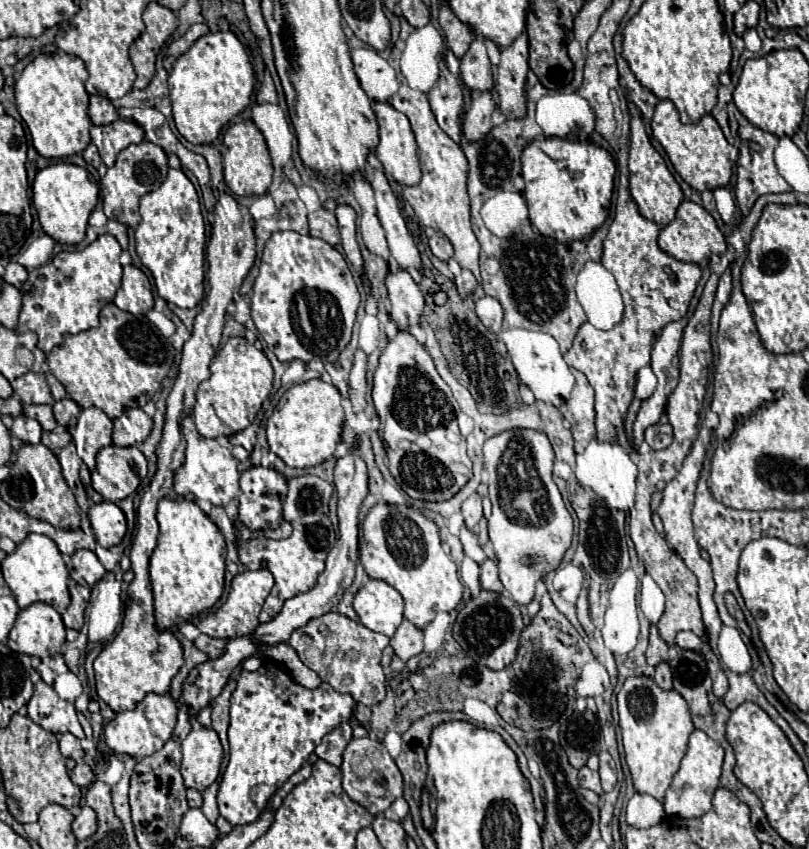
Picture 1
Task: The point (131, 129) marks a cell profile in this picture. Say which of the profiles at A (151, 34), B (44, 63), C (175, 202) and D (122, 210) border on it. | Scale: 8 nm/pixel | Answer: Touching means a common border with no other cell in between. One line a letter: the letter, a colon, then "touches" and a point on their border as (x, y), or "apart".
A: apart
B: touches (89, 133)
C: apart
D: touches (121, 151)

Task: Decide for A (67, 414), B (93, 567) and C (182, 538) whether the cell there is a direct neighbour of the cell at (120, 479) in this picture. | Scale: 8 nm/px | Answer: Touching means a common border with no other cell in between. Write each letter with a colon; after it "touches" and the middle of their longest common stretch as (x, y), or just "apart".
A: apart
B: apart
C: apart

